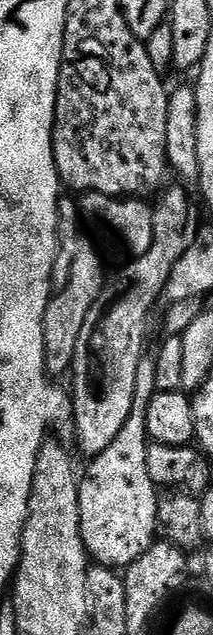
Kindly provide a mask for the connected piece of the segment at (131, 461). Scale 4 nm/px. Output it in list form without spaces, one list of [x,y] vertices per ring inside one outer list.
[[[145,354],[137,366],[137,390],[133,398],[133,414],[129,422],[121,426],[121,434],[113,438],[113,446],[94,457],[79,482],[81,506],[81,538],[87,547],[87,555],[96,565],[116,570],[126,569],[156,539],[157,485],[149,478],[147,469],[147,427],[145,414],[157,386],[155,357]]]

